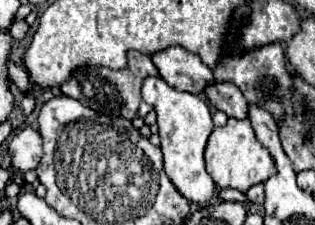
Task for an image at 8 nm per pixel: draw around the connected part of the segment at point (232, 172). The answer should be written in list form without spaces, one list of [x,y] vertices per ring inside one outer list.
[[[230,117],[226,125],[216,127],[208,139],[204,157],[206,157],[206,169],[220,189],[232,187],[238,191],[248,191],[252,185],[264,183],[268,177],[276,175],[276,165],[272,161],[272,155],[256,139],[256,133],[248,119]]]

